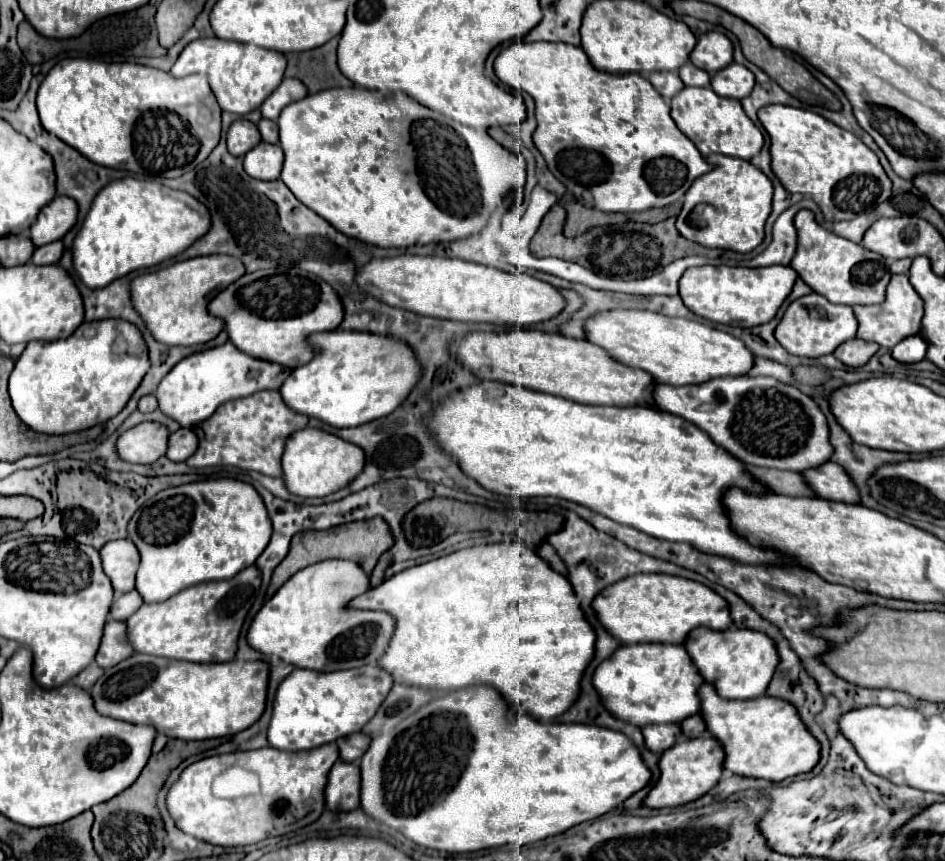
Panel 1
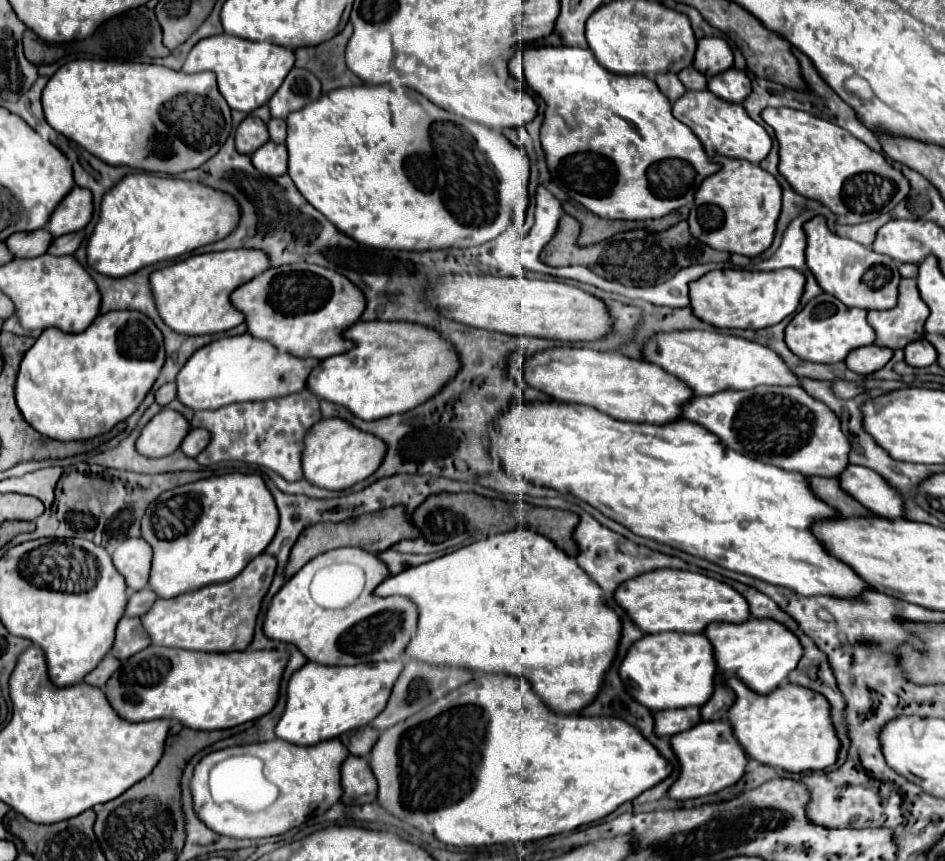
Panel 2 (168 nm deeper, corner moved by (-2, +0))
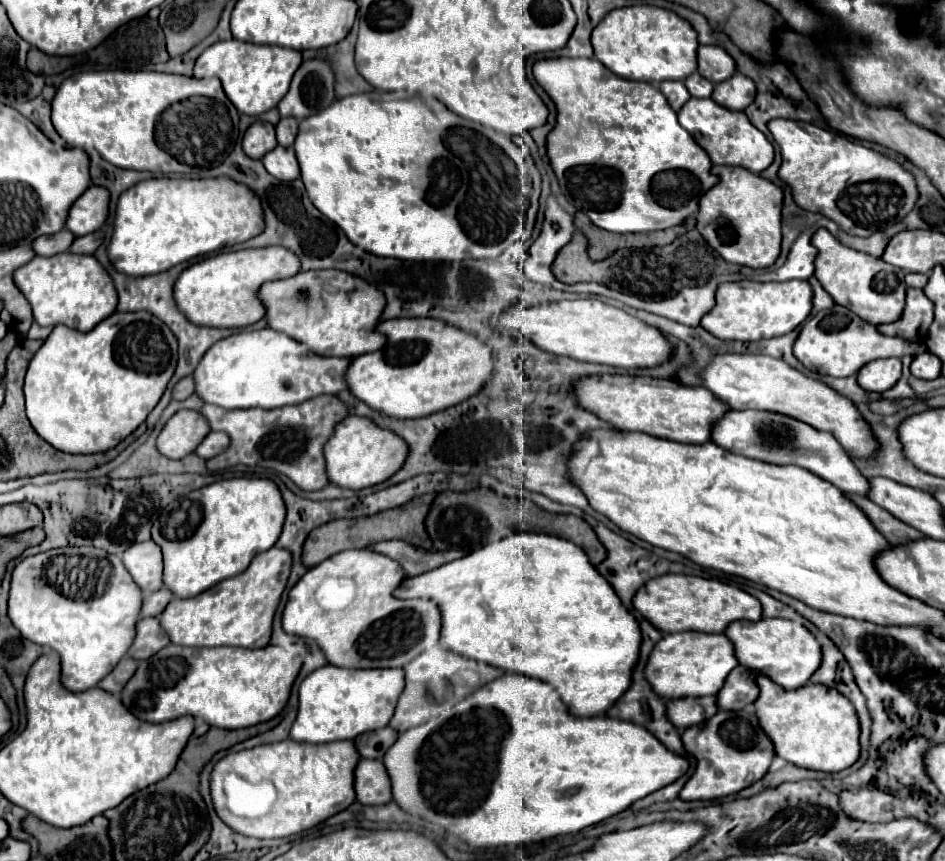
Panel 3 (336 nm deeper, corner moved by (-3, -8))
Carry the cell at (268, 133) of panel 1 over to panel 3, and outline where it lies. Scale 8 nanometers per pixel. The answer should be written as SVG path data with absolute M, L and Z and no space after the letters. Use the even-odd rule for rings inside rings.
M282 118L276 124L276 138L278 138L280 146L292 146L294 144L296 134L298 134L298 124L300 122L296 118Z

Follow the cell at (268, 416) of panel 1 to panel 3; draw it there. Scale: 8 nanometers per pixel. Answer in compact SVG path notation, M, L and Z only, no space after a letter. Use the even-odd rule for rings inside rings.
M322 394L298 406L282 406L274 410L222 410L220 406L204 404L200 412L208 418L212 430L228 432L232 438L228 450L208 460L208 470L224 470L236 464L262 466L286 474L302 490L322 490L330 482L326 478L322 450L330 434L334 434L334 426L348 416L348 406L334 394Z

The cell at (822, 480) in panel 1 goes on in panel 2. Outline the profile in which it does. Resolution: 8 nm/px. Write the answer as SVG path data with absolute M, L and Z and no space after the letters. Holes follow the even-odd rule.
M849 464L839 476L841 490L853 496L861 506L871 510L877 516L901 518L901 498L899 494L873 470L857 464Z

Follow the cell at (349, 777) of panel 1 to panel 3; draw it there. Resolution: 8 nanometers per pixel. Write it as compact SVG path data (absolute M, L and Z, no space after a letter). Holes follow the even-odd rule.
M362 758L356 766L356 800L360 804L388 804L392 800L390 776L382 760Z

